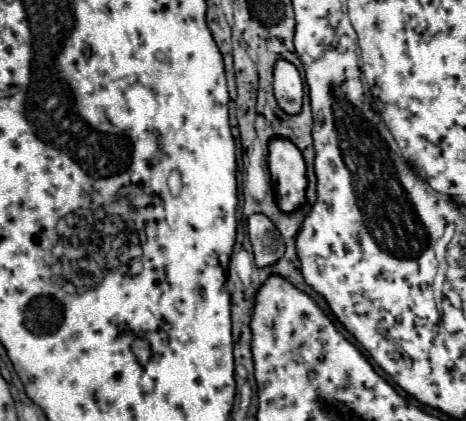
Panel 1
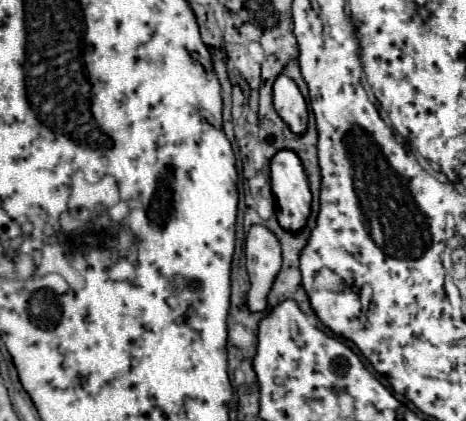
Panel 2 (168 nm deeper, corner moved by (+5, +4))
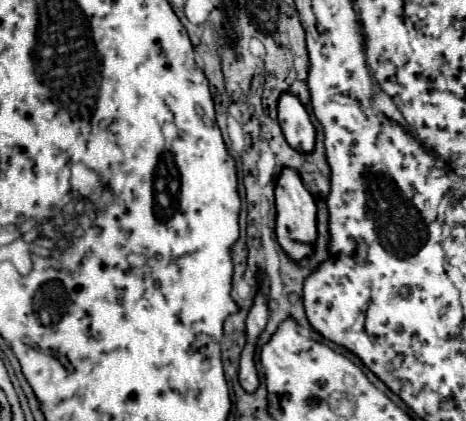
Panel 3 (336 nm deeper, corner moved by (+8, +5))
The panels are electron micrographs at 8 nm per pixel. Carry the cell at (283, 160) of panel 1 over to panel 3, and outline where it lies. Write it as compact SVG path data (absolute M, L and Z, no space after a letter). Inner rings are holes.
M284 169L280 173L280 177L276 181L276 209L278 209L276 237L278 237L278 243L284 249L284 253L296 263L310 257L314 253L314 243L318 239L316 203L314 203L312 195L308 195L308 191L304 191L304 185L300 183L300 177L296 175L296 171Z

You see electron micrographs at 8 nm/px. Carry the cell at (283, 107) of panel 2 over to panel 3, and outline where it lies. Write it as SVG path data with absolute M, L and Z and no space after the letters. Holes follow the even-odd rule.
M284 93L278 103L278 121L284 131L288 145L300 153L312 153L316 145L316 131L304 105L294 97Z

